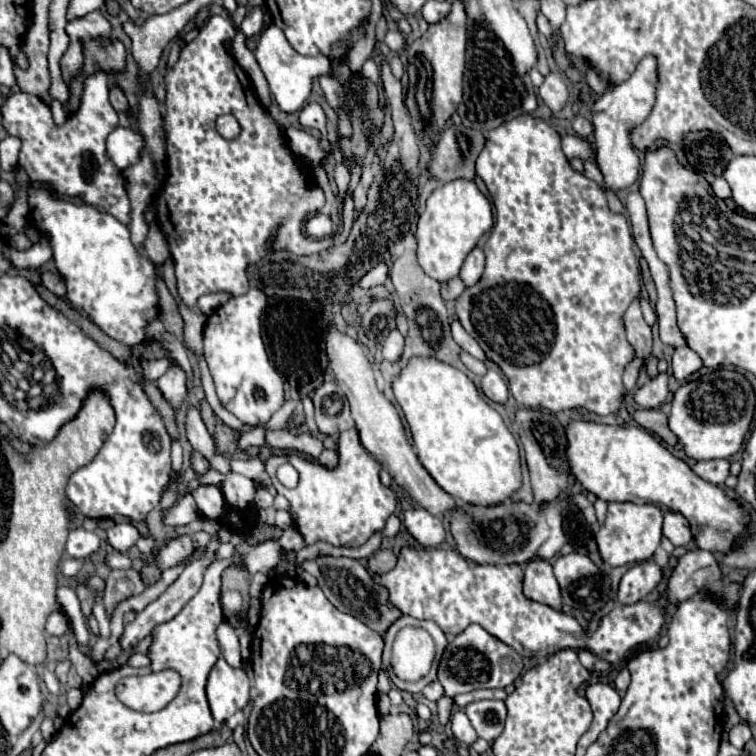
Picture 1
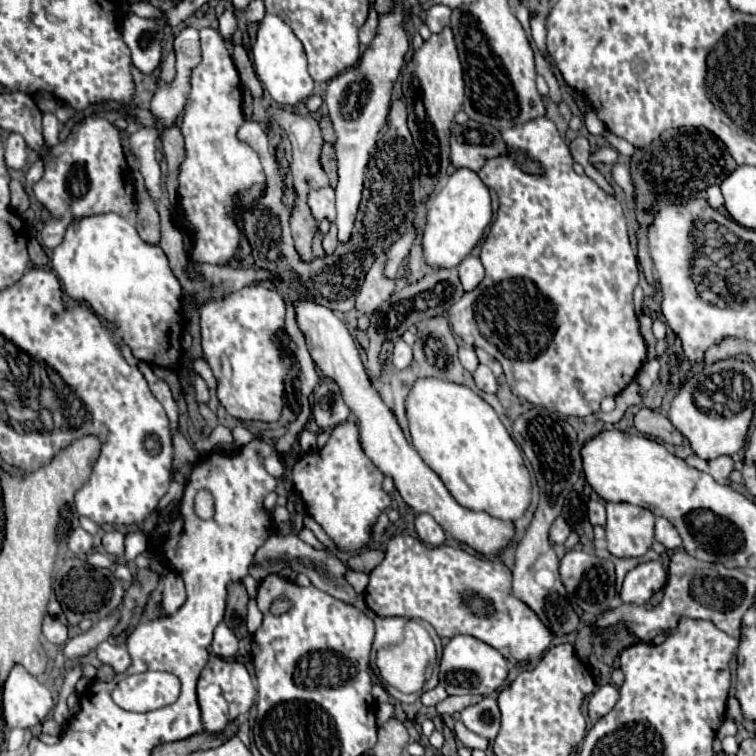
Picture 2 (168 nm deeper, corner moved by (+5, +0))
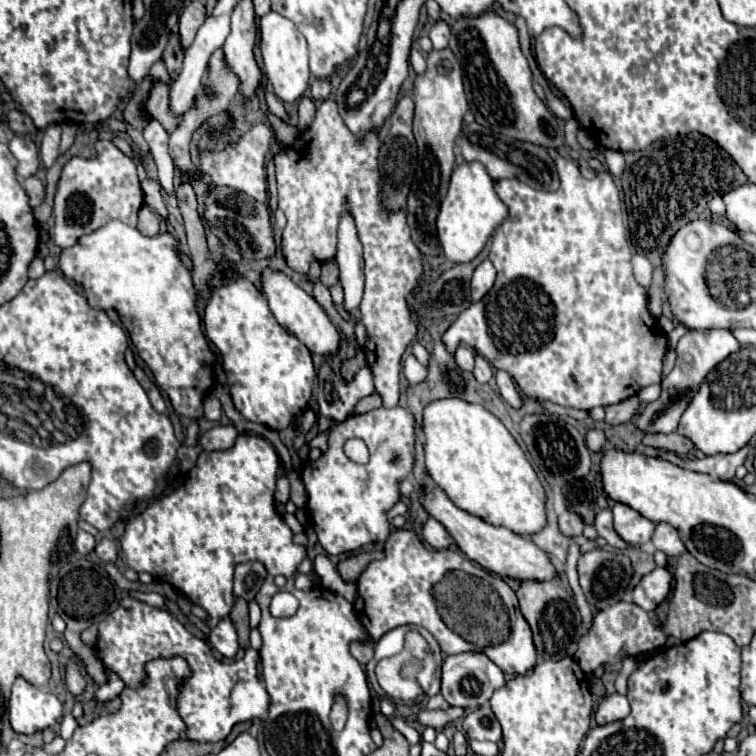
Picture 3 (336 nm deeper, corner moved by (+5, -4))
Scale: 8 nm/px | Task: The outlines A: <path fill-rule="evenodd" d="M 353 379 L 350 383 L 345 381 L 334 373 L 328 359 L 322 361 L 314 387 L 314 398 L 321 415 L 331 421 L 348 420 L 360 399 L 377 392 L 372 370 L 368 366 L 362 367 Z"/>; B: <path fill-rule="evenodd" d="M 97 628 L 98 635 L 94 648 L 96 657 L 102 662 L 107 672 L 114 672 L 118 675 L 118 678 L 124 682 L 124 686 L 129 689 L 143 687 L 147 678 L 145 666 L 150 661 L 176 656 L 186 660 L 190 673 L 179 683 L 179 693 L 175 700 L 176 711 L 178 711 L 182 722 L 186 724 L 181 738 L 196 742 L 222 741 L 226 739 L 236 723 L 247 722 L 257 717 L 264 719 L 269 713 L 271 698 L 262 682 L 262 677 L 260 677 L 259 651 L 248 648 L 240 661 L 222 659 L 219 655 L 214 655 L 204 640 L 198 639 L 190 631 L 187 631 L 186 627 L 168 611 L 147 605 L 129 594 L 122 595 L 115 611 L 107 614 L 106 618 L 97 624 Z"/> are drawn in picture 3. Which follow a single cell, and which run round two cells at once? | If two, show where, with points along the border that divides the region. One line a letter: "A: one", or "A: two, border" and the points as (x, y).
A: one
B: one

